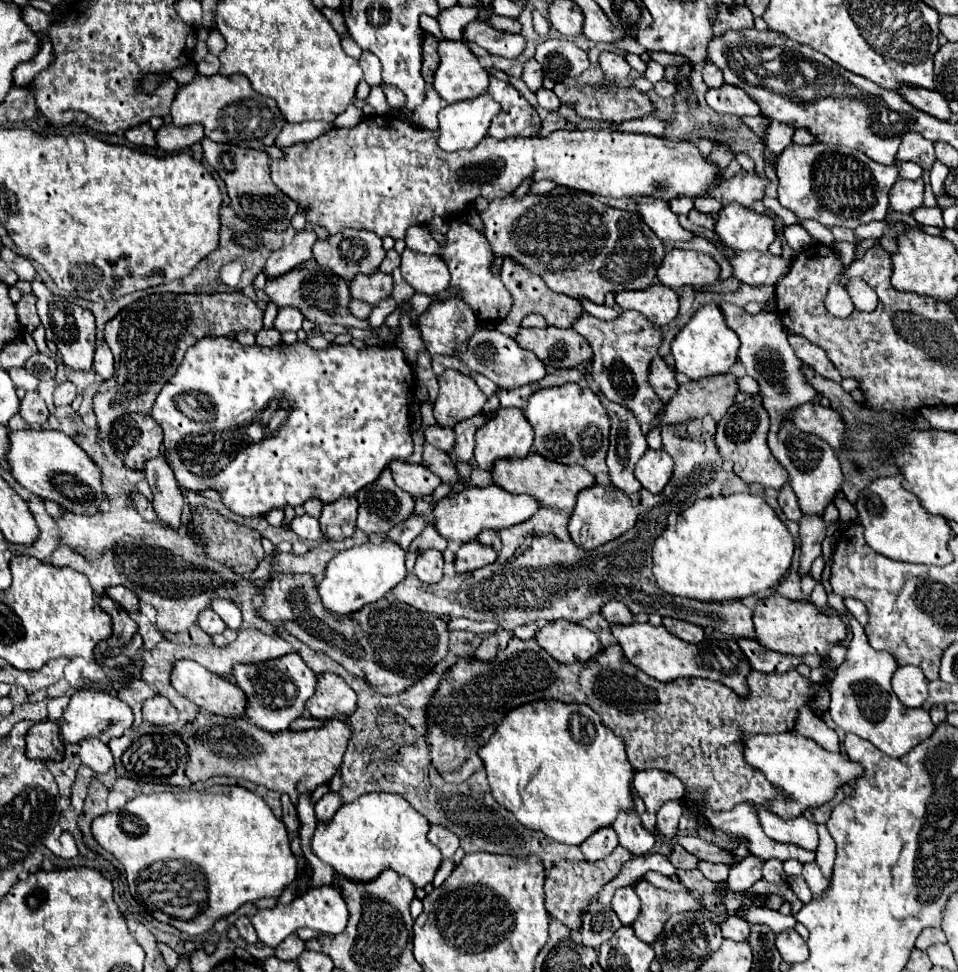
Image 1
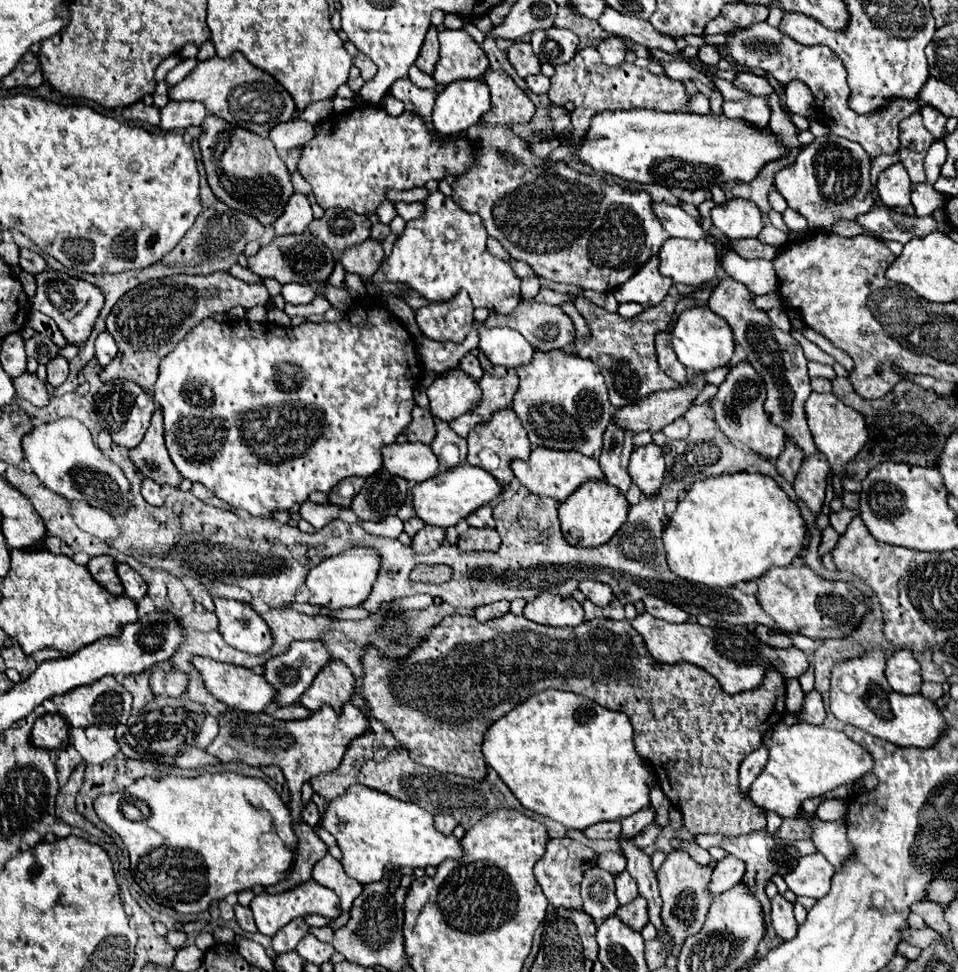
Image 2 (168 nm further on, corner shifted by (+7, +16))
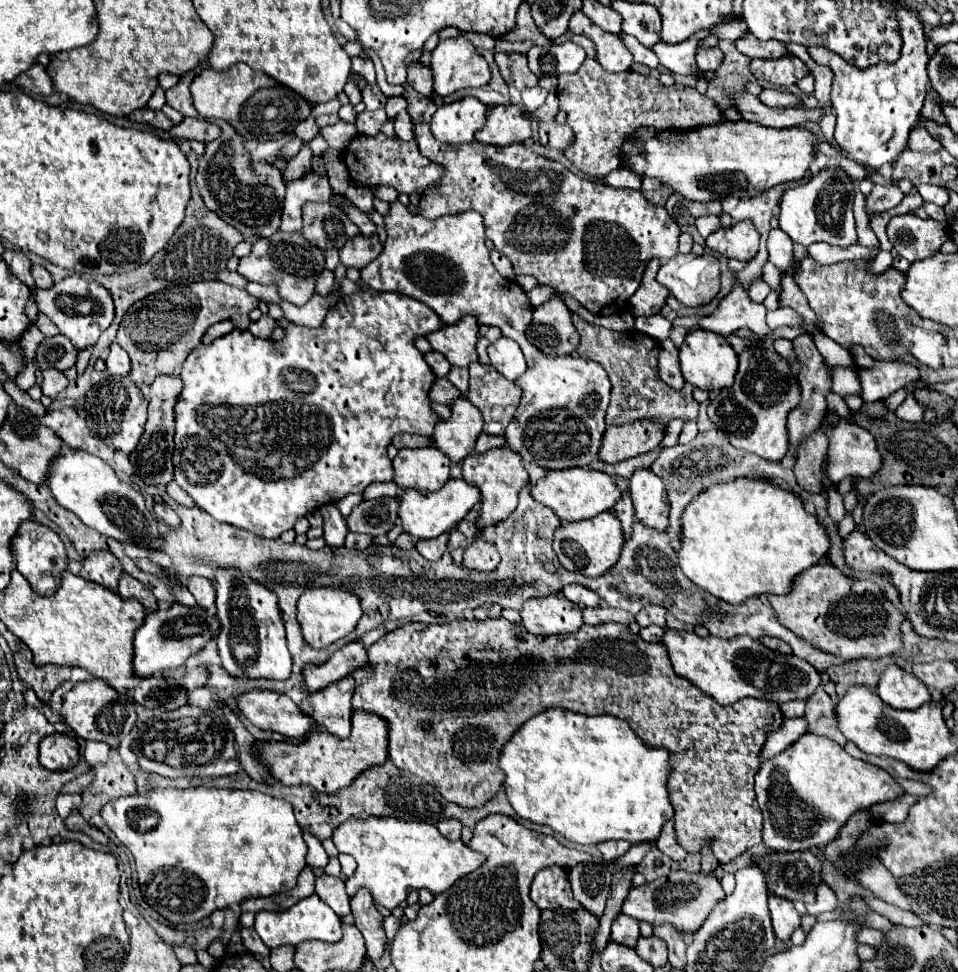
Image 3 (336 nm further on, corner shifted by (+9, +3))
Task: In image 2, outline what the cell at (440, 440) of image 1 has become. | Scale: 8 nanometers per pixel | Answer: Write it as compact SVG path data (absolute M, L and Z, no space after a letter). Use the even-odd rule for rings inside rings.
M465 414L465 416L459 416L457 420L451 420L451 422L449 422L449 428L451 428L451 430L457 434L457 436L461 436L461 438L467 438L469 430L471 430L475 424L479 424L479 422L483 422L479 416Z

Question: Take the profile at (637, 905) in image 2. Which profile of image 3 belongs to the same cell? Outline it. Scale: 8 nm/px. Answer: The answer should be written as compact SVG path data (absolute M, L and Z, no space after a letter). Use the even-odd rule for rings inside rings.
M617 915L611 927L611 941L627 947L635 947L637 939L639 939L639 921L627 915Z

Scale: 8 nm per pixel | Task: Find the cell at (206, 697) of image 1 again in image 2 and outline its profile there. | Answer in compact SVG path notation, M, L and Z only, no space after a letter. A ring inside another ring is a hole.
M195 656L191 660L191 664L199 672L207 692L211 696L215 696L219 702L227 704L229 708L245 710L245 712L263 712L273 702L275 690L265 682L265 678L261 674L255 674L255 672L243 668L243 666L225 664L225 662L217 662L217 660L211 660L211 658L201 658L201 656Z

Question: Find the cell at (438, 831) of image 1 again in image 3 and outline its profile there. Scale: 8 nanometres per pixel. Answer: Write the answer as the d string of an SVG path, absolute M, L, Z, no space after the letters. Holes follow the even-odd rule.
M441 819L439 823L437 823L437 829L445 835L445 837L449 837L449 839L459 839L461 837L461 823L459 821L455 821L455 819Z

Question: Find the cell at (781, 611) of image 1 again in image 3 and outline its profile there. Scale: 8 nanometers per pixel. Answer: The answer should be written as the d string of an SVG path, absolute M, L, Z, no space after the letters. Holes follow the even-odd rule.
M819 563L797 575L793 583L789 595L769 595L769 601L779 615L779 621L813 647L825 653L835 653L841 659L879 659L903 647L901 623L905 621L905 615L885 597L885 591L877 583L847 577L833 563Z

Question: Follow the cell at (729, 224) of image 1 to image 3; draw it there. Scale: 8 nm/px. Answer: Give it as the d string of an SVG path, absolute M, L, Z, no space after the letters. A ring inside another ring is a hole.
M743 221L735 223L731 229L721 227L711 233L705 243L711 251L721 253L727 259L751 261L759 251L759 233L751 221Z

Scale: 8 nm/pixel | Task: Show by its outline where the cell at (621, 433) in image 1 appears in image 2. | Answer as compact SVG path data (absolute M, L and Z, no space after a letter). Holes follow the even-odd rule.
M611 420L609 428L603 434L603 448L599 456L605 482L619 488L623 494L631 486L627 464L633 452L633 436L635 436L633 432L625 432L625 428L617 428L615 420Z

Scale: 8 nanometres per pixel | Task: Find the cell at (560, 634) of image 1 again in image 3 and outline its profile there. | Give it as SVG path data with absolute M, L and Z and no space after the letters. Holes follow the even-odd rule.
M563 595L525 601L519 615L523 627L533 635L573 633L583 625L581 607L567 601Z

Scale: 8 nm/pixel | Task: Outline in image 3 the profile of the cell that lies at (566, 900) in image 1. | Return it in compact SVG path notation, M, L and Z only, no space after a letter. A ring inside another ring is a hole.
M547 867L539 871L531 883L531 899L539 909L567 909L579 907L571 893L567 871L563 867Z

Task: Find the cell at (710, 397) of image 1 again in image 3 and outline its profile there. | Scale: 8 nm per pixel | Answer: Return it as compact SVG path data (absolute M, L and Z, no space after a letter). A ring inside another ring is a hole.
M635 421L631 425L607 427L597 453L603 463L619 463L659 447L665 427L657 421Z

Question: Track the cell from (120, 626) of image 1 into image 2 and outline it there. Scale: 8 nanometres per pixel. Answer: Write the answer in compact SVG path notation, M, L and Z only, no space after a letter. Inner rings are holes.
M109 556L91 558L89 564L87 564L87 570L93 576L93 580L97 584L101 584L109 594L113 594L113 596L123 594L123 586L121 586L121 580L119 580L117 572L115 572L113 558L109 558Z

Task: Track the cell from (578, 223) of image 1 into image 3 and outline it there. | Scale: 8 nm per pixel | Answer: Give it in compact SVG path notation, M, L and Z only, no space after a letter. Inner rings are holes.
M423 121L413 123L419 151L445 167L441 181L427 187L421 193L419 215L427 219L439 219L443 215L455 215L463 211L479 211L485 217L487 237L495 243L495 249L501 251L513 263L517 275L533 275L539 283L547 283L559 291L573 295L581 301L591 313L605 313L613 305L613 313L627 309L629 297L637 291L645 263L653 257L669 261L677 253L677 241L681 229L669 217L665 207L651 205L641 191L615 189L609 185L595 185L593 181L581 179L579 175L565 169L561 163L551 161L533 153L523 145L483 145L471 141L467 145L443 145L435 141L429 125Z

